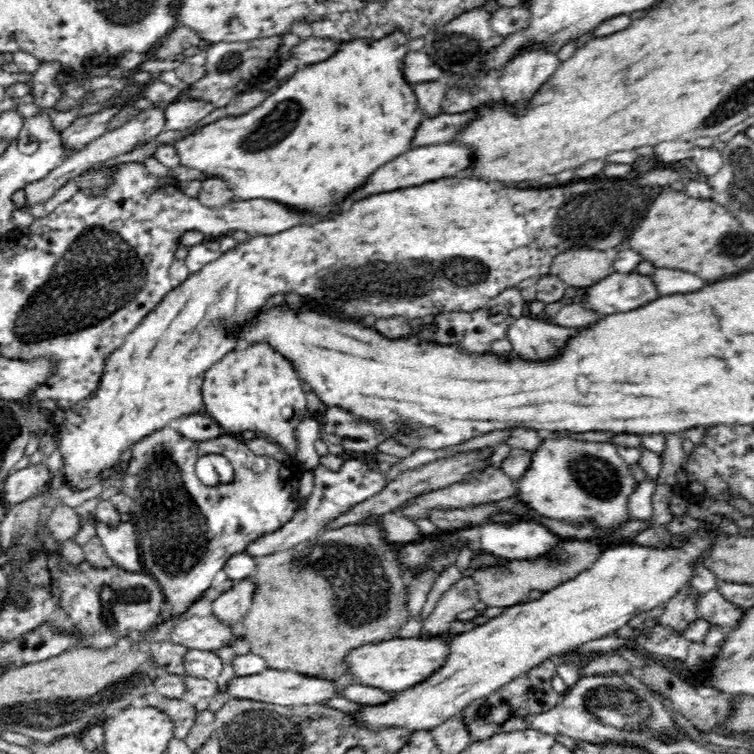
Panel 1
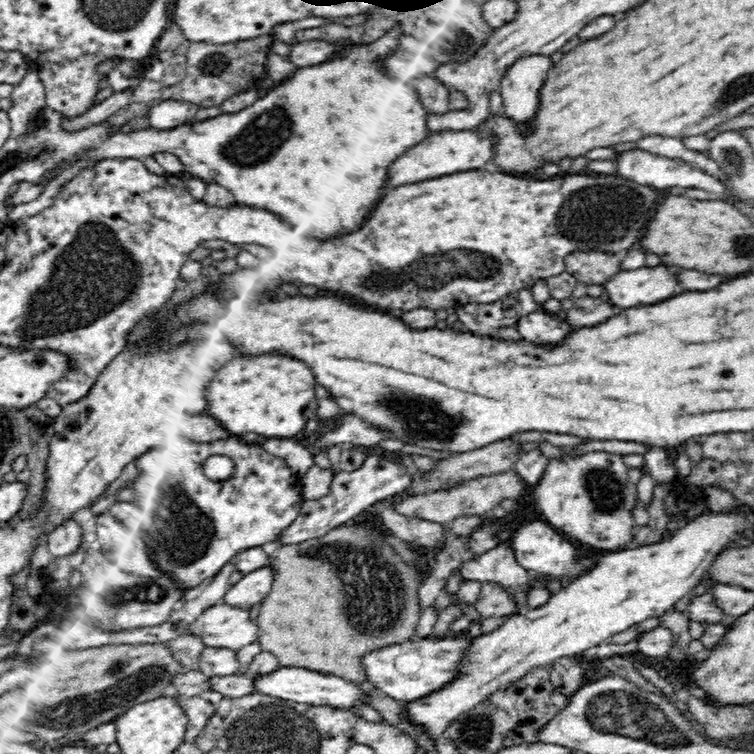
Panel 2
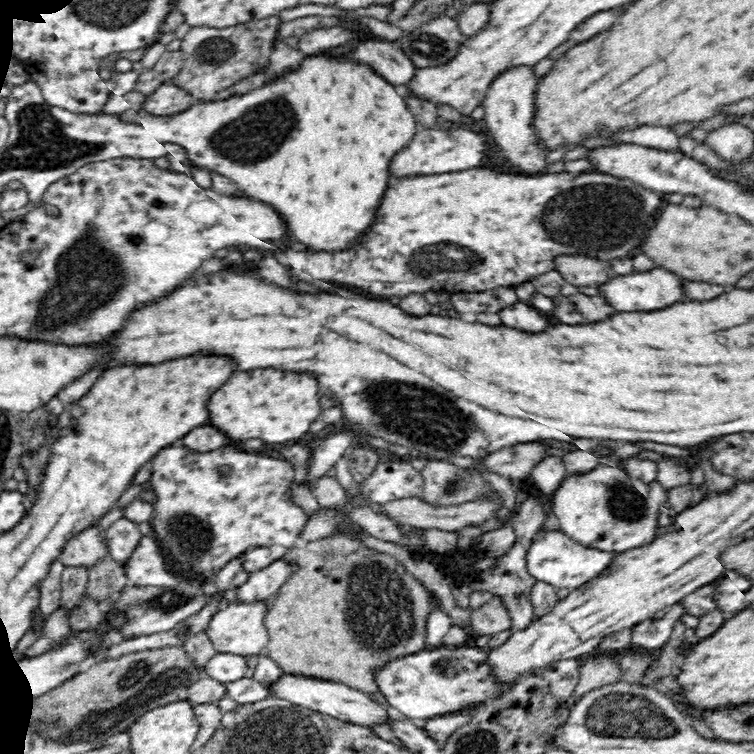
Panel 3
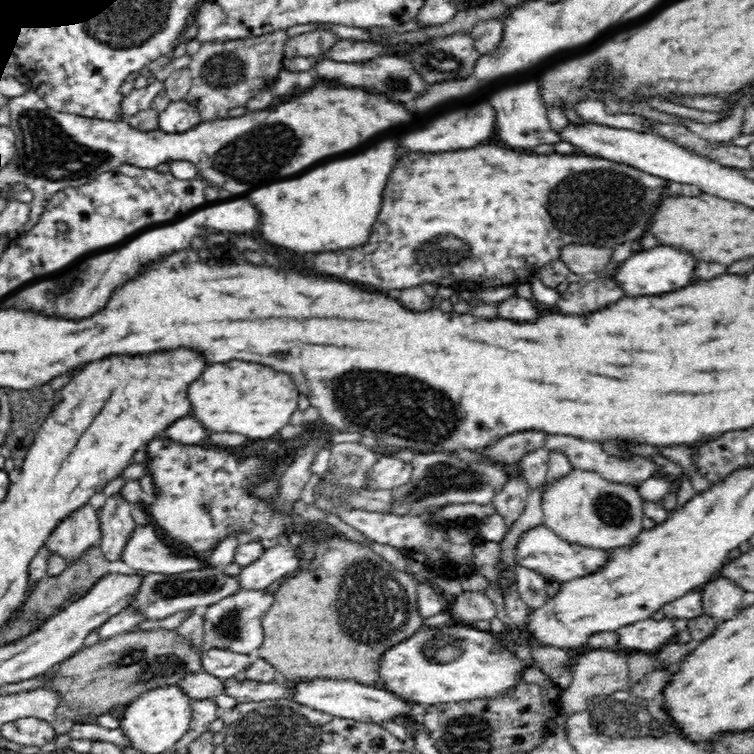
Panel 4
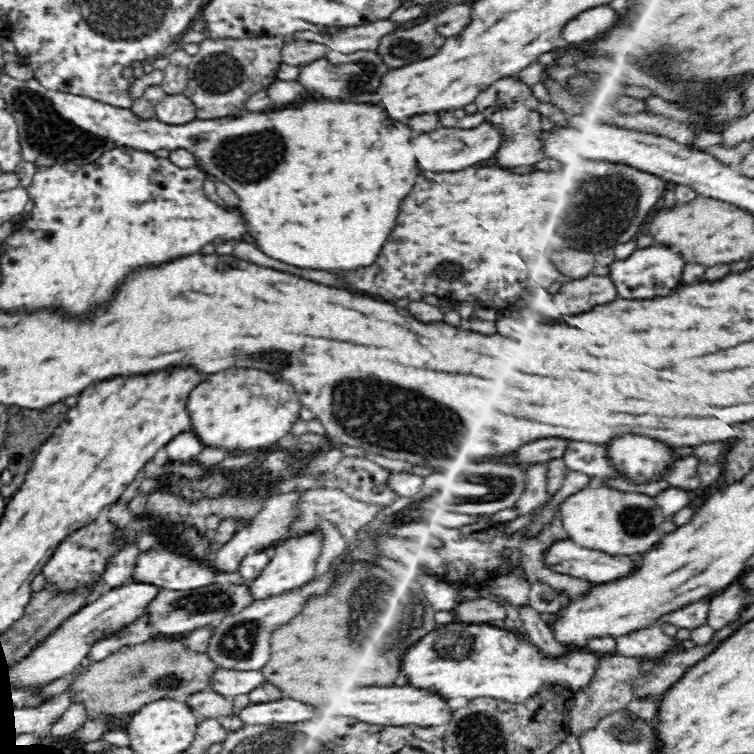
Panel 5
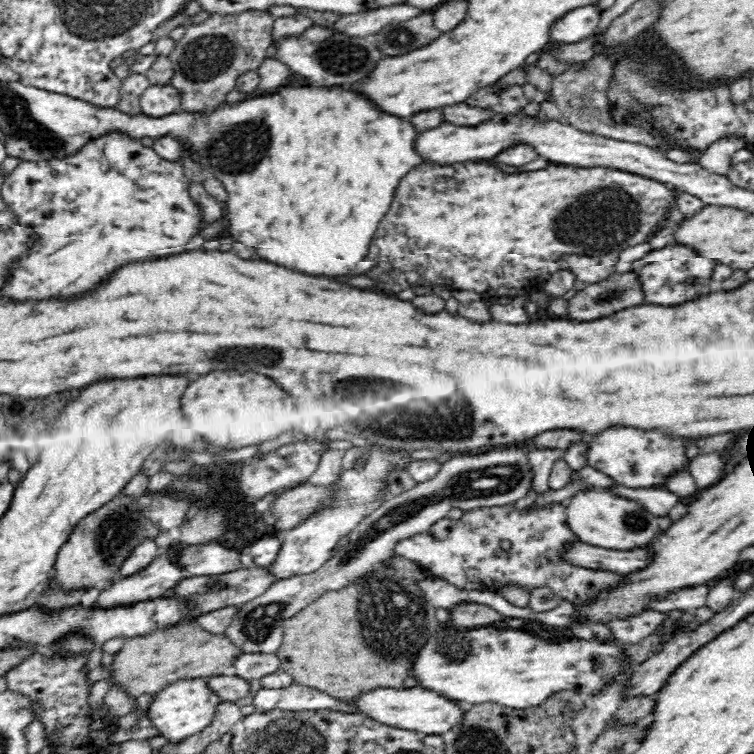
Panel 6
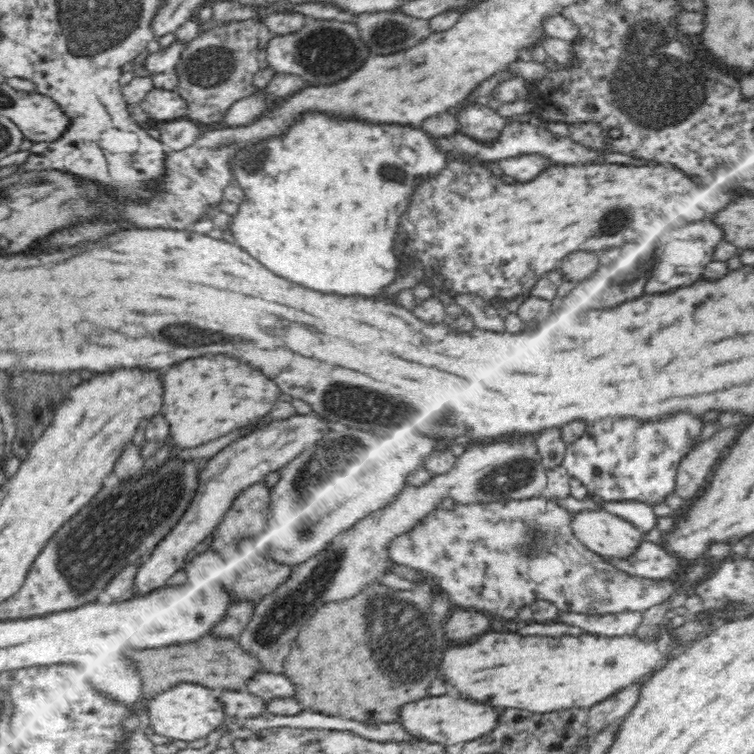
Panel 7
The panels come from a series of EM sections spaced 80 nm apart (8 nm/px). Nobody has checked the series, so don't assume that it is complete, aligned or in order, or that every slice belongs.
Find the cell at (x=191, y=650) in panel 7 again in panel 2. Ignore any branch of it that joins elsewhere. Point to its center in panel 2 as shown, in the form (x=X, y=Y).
(x=96, y=687)

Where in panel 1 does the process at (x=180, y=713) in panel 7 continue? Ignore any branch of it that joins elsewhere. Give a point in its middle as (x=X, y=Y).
(x=136, y=740)

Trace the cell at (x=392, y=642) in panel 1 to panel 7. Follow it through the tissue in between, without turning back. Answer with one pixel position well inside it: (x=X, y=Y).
(x=541, y=674)

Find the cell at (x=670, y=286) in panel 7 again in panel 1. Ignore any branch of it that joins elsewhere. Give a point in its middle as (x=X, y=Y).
(x=619, y=293)

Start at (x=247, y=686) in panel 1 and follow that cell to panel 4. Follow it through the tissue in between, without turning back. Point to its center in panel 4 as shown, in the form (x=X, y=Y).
(x=343, y=699)

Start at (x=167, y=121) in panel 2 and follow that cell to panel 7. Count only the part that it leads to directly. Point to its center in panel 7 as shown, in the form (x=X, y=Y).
(x=162, y=104)

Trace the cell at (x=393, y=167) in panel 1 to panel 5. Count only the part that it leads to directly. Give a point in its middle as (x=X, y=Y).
(x=450, y=150)

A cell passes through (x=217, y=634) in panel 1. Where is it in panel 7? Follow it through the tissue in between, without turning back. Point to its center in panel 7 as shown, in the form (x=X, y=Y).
(x=493, y=473)

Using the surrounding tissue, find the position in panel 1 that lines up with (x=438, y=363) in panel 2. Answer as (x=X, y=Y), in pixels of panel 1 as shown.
(x=415, y=366)

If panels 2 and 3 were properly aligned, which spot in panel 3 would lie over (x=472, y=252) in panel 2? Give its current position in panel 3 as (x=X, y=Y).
(x=458, y=246)

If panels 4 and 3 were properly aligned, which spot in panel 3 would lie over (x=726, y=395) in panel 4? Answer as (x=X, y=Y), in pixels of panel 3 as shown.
(x=737, y=400)

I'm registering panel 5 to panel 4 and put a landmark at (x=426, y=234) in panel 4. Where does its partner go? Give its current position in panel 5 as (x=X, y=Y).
(x=434, y=256)

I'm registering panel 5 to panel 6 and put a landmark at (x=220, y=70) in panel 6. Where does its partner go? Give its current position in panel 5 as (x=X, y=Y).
(x=233, y=86)

